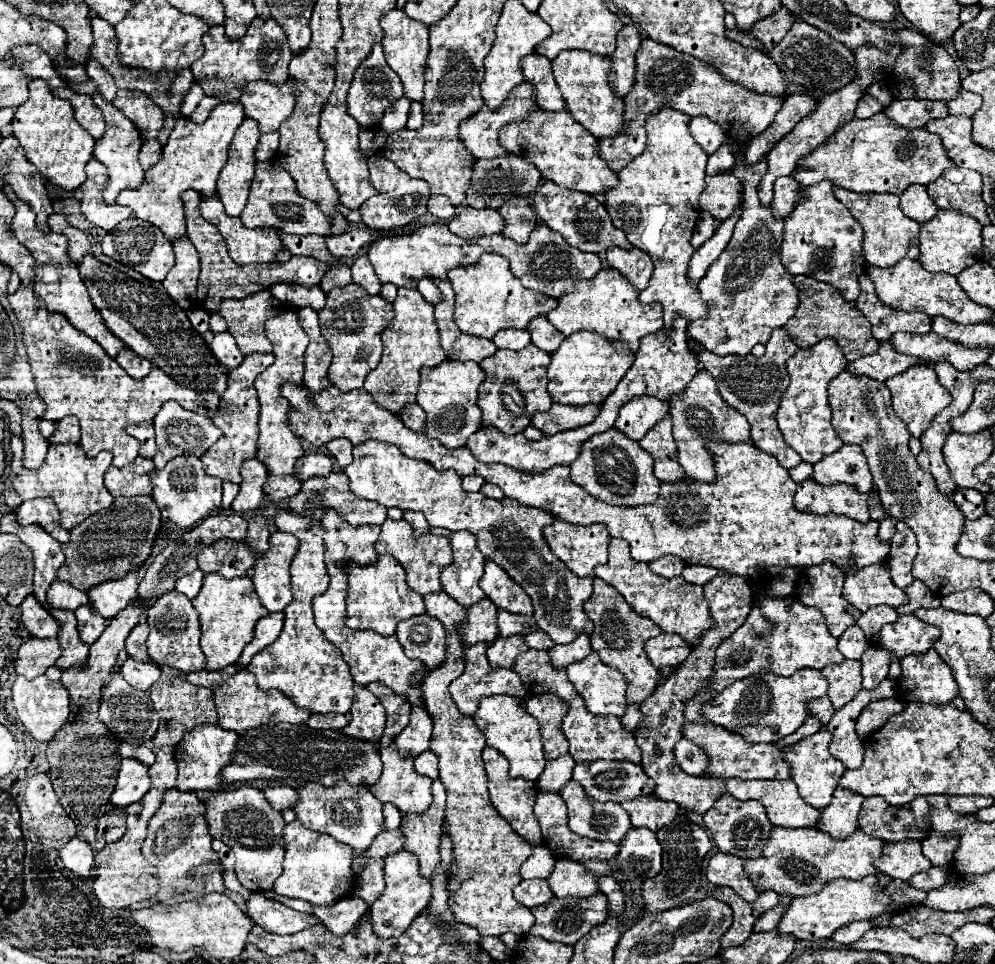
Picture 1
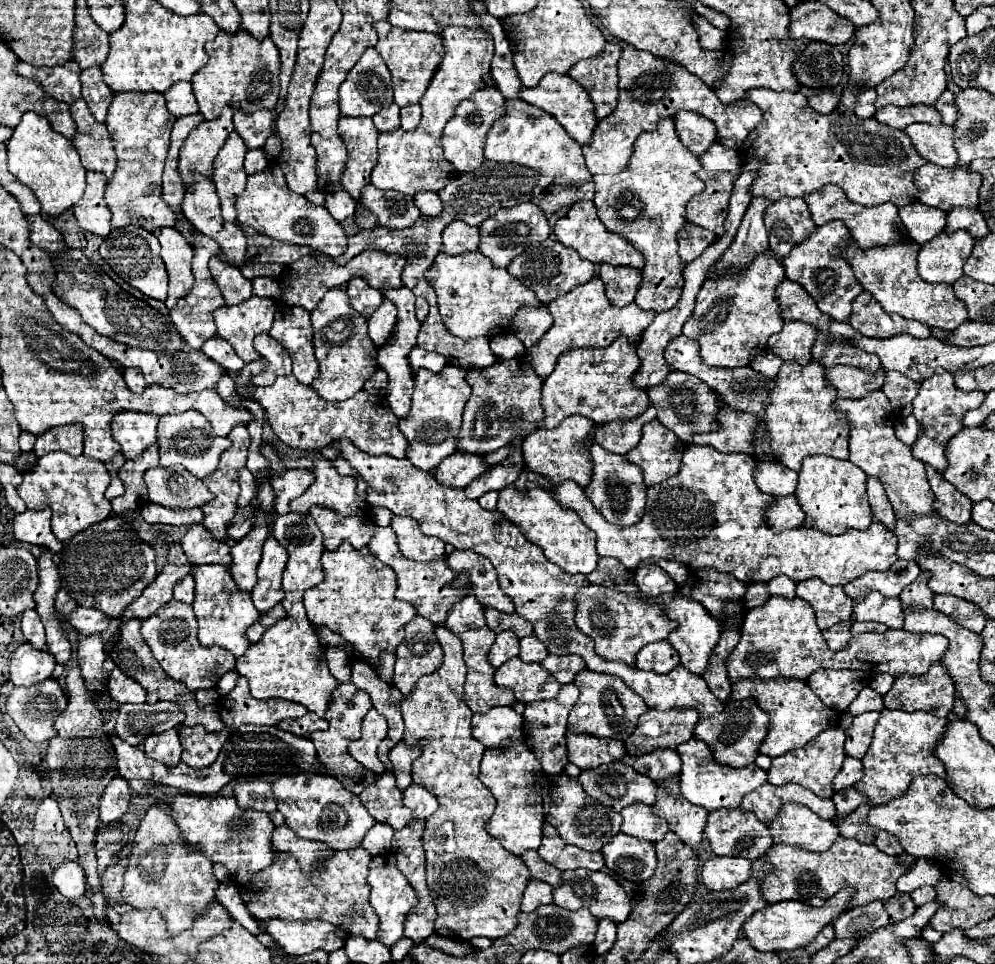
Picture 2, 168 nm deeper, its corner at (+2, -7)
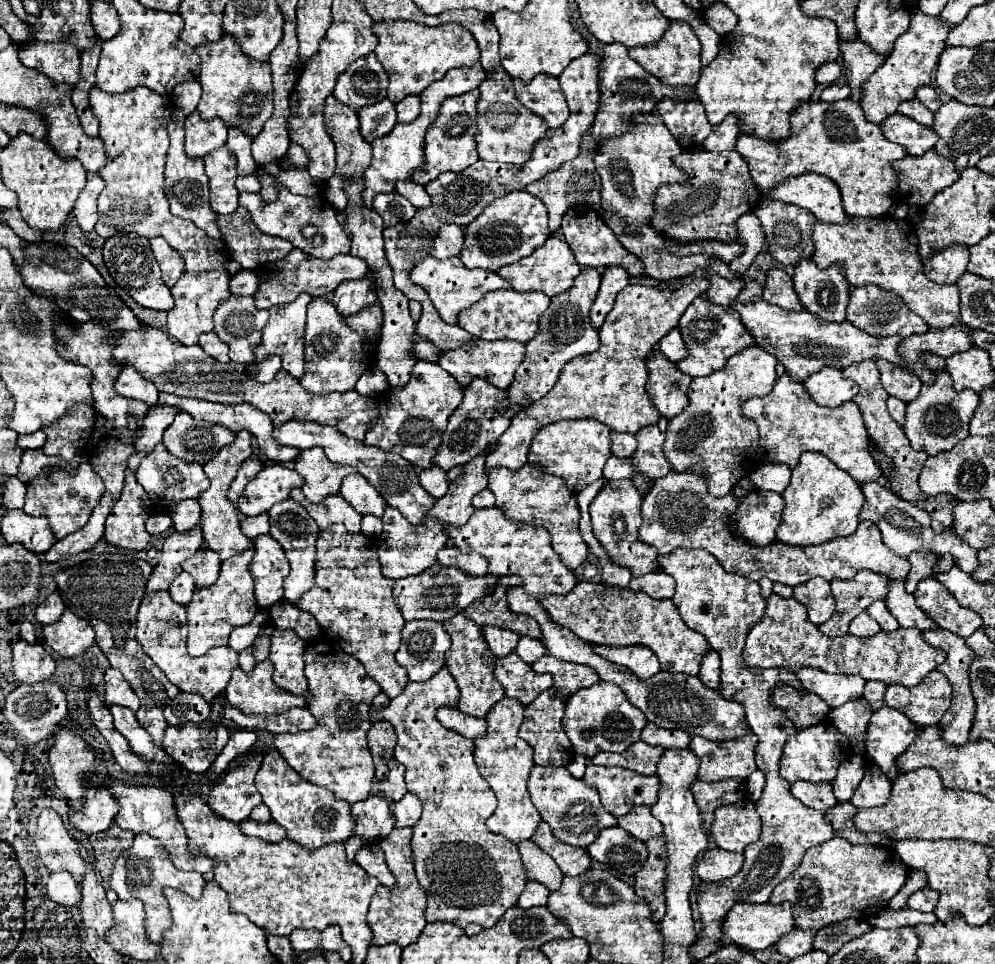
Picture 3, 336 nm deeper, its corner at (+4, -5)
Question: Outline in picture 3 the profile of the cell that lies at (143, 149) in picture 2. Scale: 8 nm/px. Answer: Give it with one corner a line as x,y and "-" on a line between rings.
94,87
90,91
90,109
100,121
98,135
102,137
106,149
106,165
98,171
98,175
106,181
106,187
98,197
100,217
94,231
102,239
118,233
136,233
146,239
160,235
172,249
178,251
186,265
182,277
170,289
176,307
168,311
166,331
182,345
196,345
200,333
212,331
212,315
218,303
230,297
230,273
226,271
230,253
226,253
226,243
222,239
206,237
206,233
202,233
202,229
198,229
192,221
174,217
168,209
166,195
162,193
162,181
168,149
166,121
170,121
170,101
146,87
118,95
110,95

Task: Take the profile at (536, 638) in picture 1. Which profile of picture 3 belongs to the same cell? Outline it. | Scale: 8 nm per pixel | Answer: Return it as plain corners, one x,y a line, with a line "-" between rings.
520,637
516,653
520,655
520,659
524,659
528,665
532,665
536,659
540,659
542,655
546,655
546,647
538,639

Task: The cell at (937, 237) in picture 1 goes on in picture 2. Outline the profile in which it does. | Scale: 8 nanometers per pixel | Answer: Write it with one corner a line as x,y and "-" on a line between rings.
942,231
918,251
918,273
928,283
956,283
964,275
964,263
974,247
968,231

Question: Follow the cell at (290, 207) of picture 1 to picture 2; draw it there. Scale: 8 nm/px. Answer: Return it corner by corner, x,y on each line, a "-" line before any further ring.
270,163
262,173
248,177
244,197
236,199
238,217
236,221
244,227
252,227
262,235
278,241
288,241
296,245
308,245
314,251
336,257
346,249
346,235
340,223
326,211
326,207
312,205
306,197
296,195
286,187
286,179
276,163

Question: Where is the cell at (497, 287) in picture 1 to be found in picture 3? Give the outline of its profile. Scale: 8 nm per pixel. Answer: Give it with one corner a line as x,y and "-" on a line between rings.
426,257
418,265
414,265
414,269
410,271
410,279
428,293
428,297
434,303
440,317
450,325
456,325
458,311
474,305
488,291
510,289
510,283
502,281
496,273
486,271
486,269
466,269
458,257
450,257
450,259
442,259
442,261
434,259
434,257

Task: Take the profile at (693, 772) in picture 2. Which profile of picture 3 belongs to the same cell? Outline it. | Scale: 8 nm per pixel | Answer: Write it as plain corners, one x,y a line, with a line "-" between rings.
696,781
692,785
692,793
702,815
702,829
706,835
710,835
714,811
722,805
730,805
744,799
746,789
742,781
716,781
716,783

